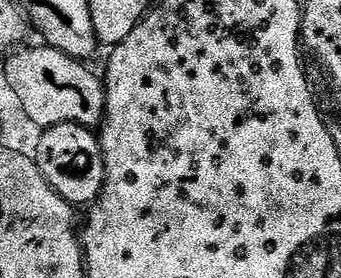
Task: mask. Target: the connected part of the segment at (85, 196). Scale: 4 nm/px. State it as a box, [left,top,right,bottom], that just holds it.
[33,122,106,208]

